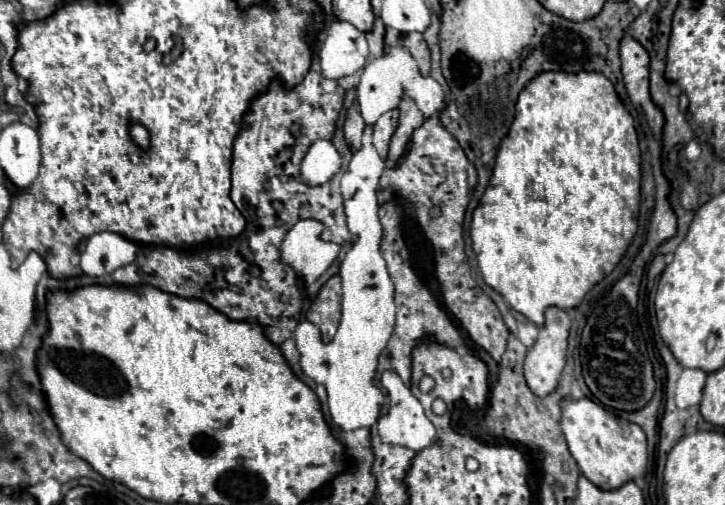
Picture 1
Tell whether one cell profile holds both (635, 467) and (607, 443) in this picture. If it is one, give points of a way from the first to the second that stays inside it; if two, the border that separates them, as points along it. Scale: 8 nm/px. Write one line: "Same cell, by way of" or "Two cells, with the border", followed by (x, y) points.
Same cell, by way of (621, 460)

